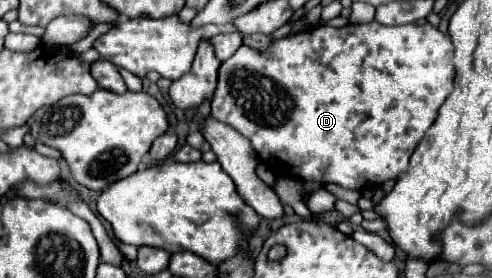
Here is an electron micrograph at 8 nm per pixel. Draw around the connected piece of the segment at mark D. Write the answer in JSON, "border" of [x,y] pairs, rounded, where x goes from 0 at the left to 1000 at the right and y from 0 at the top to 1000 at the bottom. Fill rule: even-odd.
{"border":[[[746,79],[746,86],[705,86],[697,101],[677,101],[677,94],[648,94],[632,101],[620,115],[604,115],[591,129],[579,129],[571,144],[559,144],[547,187],[530,194],[506,165],[490,165],[482,194],[449,223],[445,245],[445,295],[441,324],[433,338],[429,367],[429,410],[453,439],[478,460],[486,482],[510,504],[514,540],[522,561],[555,597],[567,626],[591,633],[591,640],[612,640],[612,647],[644,647],[648,662],[685,662],[709,683],[746,683],[762,676],[787,647],[807,647],[831,590],[831,568],[848,525],[848,511],[860,496],[864,468],[880,446],[888,424],[888,396],[909,353],[917,324],[917,266],[925,259],[921,245],[921,158],[917,137],[900,115],[892,115],[876,86],[819,86],[819,94],[783,94],[770,79]]]}

